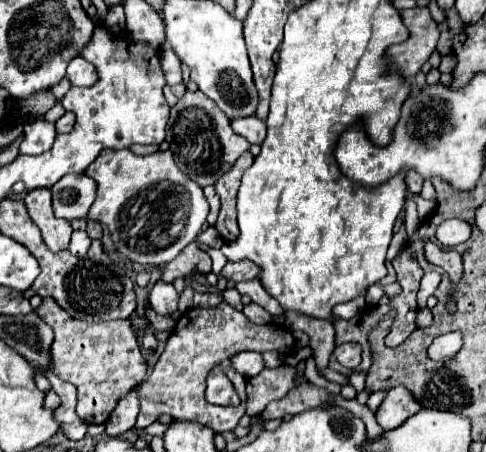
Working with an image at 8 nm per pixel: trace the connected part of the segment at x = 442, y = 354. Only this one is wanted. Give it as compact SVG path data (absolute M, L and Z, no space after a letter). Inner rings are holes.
M450 332L450 334L444 334L444 336L438 336L430 348L428 348L428 354L430 358L434 360L446 360L450 356L454 356L462 346L462 334L458 332Z

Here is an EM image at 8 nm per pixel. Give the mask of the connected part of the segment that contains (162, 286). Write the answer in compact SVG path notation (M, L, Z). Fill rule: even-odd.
M158 280L150 290L148 298L150 298L152 310L160 316L172 316L174 312L178 312L178 292L174 290L172 284Z

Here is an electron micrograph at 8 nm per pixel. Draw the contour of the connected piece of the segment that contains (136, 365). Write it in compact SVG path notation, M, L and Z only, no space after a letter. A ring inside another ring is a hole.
M42 298L42 304L34 310L52 330L54 342L50 346L50 370L64 382L78 388L76 414L86 424L104 424L122 396L138 386L146 376L146 360L138 348L132 322L112 320L96 324L72 318L62 310L54 298Z

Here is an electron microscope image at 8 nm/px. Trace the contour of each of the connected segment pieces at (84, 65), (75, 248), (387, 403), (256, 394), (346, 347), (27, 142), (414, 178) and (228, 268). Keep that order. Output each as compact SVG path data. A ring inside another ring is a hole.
M76 56L66 70L66 78L72 82L72 86L94 86L98 80L96 68L86 62L82 56Z
M74 230L68 250L70 250L74 256L84 256L84 254L88 252L88 248L90 248L90 238L88 238L88 234L82 232L82 230Z
M398 386L398 388L392 388L382 400L376 412L376 422L382 426L382 430L392 430L392 428L398 428L402 422L406 422L418 410L420 406L412 398L412 394L404 386Z
M282 364L276 370L262 370L246 382L246 414L256 418L272 400L284 398L296 388L296 368Z
M340 344L340 350L338 352L340 352L338 360L344 366L356 368L360 364L360 354L358 352L362 352L362 346L358 346L358 344Z
M28 118L24 122L24 140L20 144L20 154L42 154L50 150L50 144L54 144L56 128L54 124L46 122L44 118Z
M410 169L406 175L406 184L413 194L419 194L423 187L424 180L415 170Z
M240 260L240 262L228 262L220 276L224 276L228 282L242 282L242 280L252 280L258 276L258 268L250 260Z

